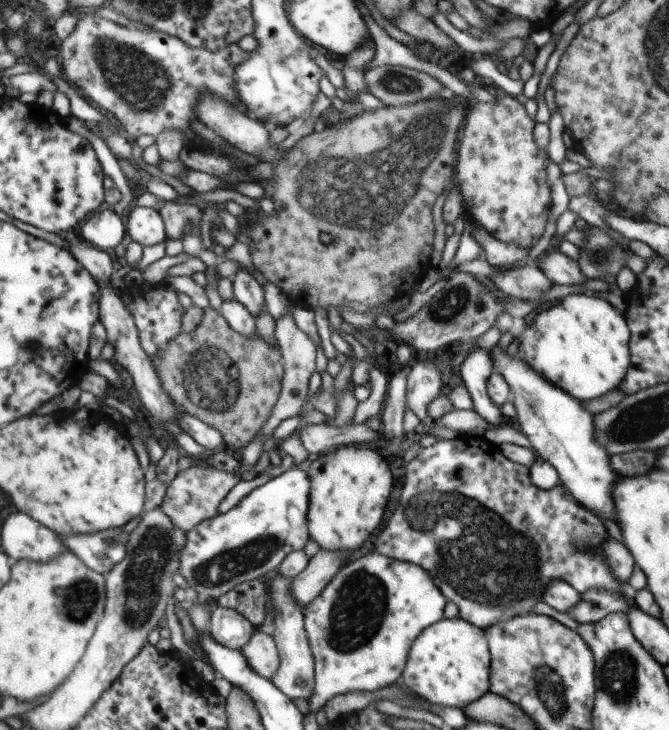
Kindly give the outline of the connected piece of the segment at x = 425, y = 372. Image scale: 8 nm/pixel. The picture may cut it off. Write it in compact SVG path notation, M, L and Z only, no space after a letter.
M417 360L408 367L405 390L405 408L419 419L420 427L431 427L432 419L427 416L426 407L441 392L439 368L433 360Z

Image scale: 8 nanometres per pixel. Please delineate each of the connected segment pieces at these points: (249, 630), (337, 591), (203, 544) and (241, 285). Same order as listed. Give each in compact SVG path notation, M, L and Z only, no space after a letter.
M217 606L211 616L211 634L217 642L231 650L243 650L256 629L245 615L230 608Z
M375 551L345 563L323 594L304 609L305 628L316 662L316 686L309 700L309 714L324 710L325 704L338 694L372 692L399 682L413 640L421 630L443 618L443 606L443 594L419 566L391 560Z
M305 465L296 466L253 489L226 513L207 519L187 532L179 573L199 599L217 601L243 583L276 573L284 558L309 542L311 478Z
M242 265L239 274L235 274L232 282L234 298L257 318L263 312L261 308L265 308L265 290Z

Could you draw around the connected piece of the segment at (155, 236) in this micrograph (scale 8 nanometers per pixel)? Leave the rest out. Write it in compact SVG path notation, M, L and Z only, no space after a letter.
M133 208L129 213L126 228L130 238L143 246L155 246L168 240L166 220L155 208Z

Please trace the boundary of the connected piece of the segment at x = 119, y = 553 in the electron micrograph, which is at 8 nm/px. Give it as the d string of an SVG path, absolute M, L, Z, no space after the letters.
M109 528L87 536L61 536L63 544L76 554L89 568L107 575L127 556L129 533L122 528Z

